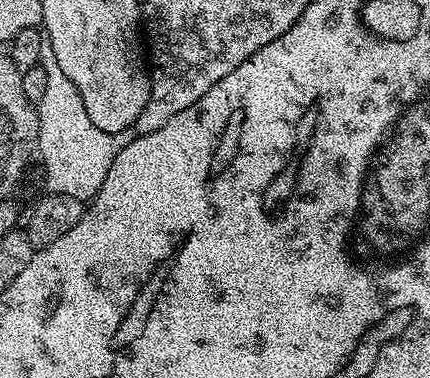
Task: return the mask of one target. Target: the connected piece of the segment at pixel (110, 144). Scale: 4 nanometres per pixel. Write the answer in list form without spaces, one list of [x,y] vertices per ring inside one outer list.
[[[48,38],[43,42],[39,67],[47,70],[47,91],[35,106],[39,118],[36,151],[39,156],[41,152],[41,164],[45,167],[44,191],[67,194],[67,198],[79,198],[82,202],[88,202],[93,199],[99,186],[103,186],[103,178],[107,178],[107,170],[111,170],[115,154],[119,154],[119,150],[123,150],[123,146],[133,140],[134,133],[104,132],[91,122],[91,118],[87,118],[83,98],[75,82],[71,82],[71,78],[59,70],[55,50]]]

